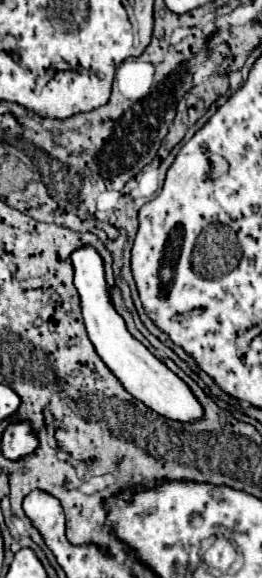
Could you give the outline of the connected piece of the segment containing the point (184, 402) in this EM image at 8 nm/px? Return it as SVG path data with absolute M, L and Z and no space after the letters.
M84 246L76 252L72 252L72 266L74 266L74 284L76 284L80 300L82 300L82 314L84 314L84 324L86 324L88 336L90 336L98 356L110 368L110 372L120 380L120 384L136 400L144 402L148 408L152 408L160 416L178 420L178 422L200 420L204 410L198 404L198 400L194 398L192 390L126 330L126 324L124 324L122 316L114 310L110 294L106 290L100 254L92 246Z

